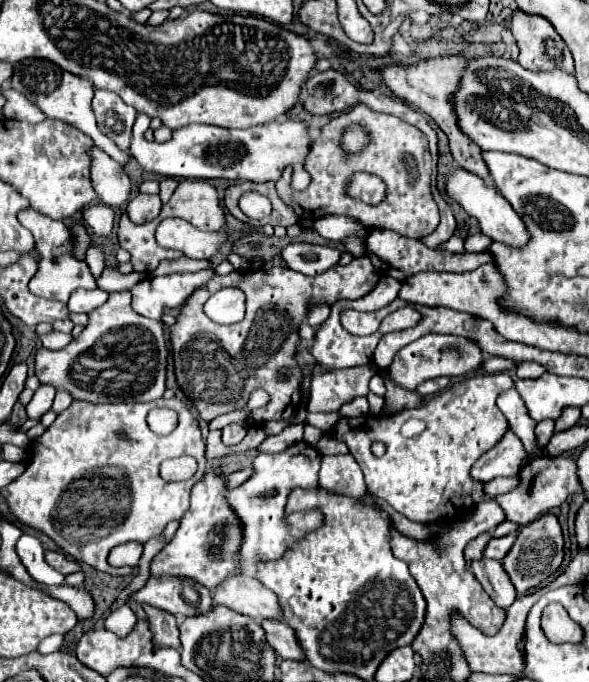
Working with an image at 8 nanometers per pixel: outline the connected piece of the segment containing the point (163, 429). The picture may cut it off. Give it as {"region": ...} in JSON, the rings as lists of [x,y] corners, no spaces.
{"region":[[[154,408],[147,416],[149,428],[160,435],[170,434],[177,425],[177,413],[167,408]]]}

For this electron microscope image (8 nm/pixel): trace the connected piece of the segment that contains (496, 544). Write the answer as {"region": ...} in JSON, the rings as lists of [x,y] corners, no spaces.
{"region":[[[507,534],[507,536],[503,536],[503,538],[493,538],[493,540],[489,540],[489,544],[485,546],[483,558],[503,560],[505,554],[509,552],[509,548],[513,546],[513,542],[515,542],[515,534]]]}

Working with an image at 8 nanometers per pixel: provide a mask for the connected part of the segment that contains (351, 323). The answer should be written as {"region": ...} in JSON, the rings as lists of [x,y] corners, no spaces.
{"region":[[[395,300],[395,302],[391,302],[389,306],[385,306],[383,310],[377,310],[377,312],[345,310],[345,312],[341,312],[341,326],[343,326],[347,332],[351,332],[351,334],[359,334],[359,336],[363,336],[363,334],[373,334],[373,332],[379,328],[381,320],[383,320],[387,314],[399,310],[401,306],[405,306],[405,302]]]}

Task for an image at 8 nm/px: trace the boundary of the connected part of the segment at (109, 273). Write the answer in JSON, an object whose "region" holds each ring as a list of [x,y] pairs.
{"region":[[[105,268],[101,278],[99,278],[99,288],[103,288],[105,292],[115,292],[115,290],[131,290],[133,284],[141,282],[145,278],[145,274],[139,272],[131,272],[131,274],[121,274],[119,270],[111,270]]]}

